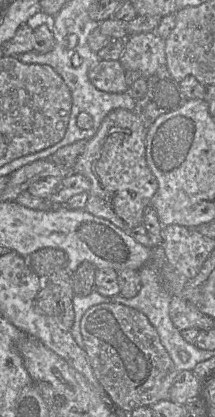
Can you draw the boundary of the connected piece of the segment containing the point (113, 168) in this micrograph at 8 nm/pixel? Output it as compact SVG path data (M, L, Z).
M117 108L109 112L96 134L87 140L73 172L90 180L85 210L110 221L124 232L142 225L145 208L158 188L158 182L146 162L146 132L141 119L133 112Z

